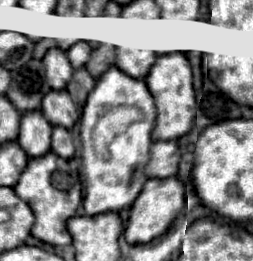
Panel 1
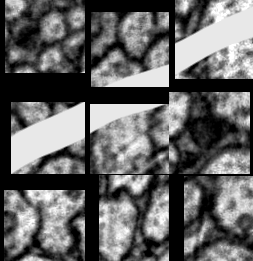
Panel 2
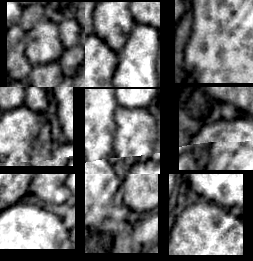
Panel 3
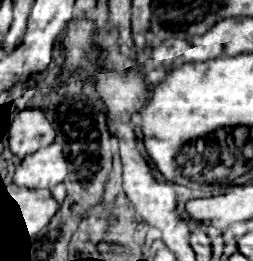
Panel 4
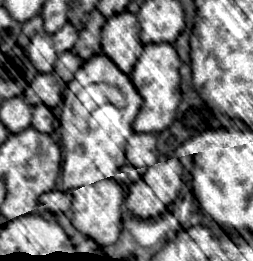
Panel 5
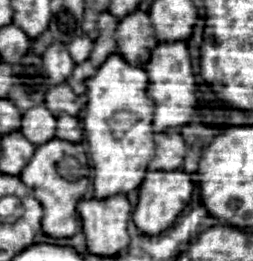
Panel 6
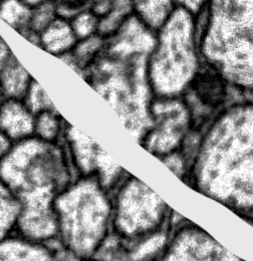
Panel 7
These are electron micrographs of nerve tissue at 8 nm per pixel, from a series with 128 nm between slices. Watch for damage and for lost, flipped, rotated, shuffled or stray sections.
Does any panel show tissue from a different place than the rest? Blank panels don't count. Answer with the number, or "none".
4

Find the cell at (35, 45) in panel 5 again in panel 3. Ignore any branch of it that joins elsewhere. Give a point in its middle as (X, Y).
(44, 46)

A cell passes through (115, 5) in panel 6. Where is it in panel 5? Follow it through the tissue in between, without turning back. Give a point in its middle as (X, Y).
(115, 1)

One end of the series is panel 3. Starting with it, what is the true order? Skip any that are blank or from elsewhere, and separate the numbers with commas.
3, 7, 2, 6, 1, 5

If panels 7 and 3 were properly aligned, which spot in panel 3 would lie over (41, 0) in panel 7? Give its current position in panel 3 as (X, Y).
(32, 8)

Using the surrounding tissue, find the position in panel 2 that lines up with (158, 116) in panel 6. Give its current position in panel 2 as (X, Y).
(164, 143)

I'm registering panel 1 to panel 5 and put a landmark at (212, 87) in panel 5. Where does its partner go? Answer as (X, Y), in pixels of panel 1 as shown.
(230, 79)

